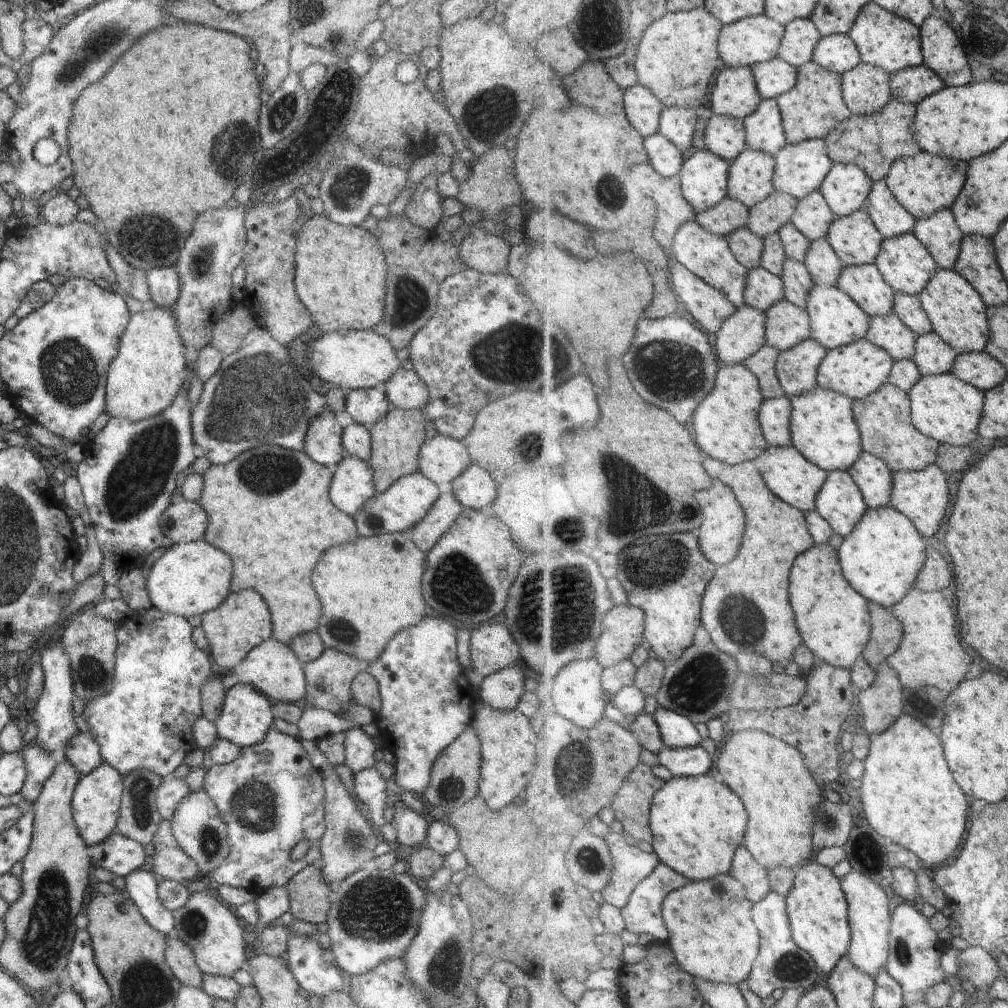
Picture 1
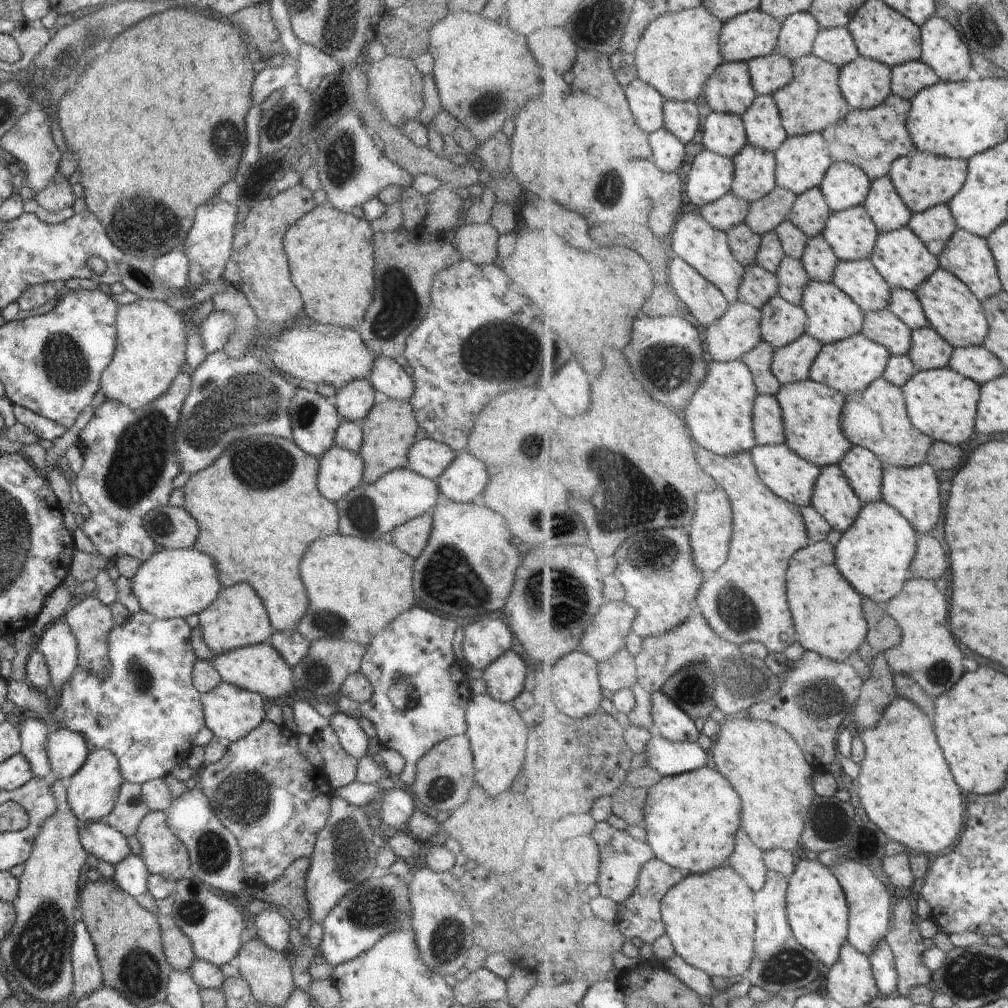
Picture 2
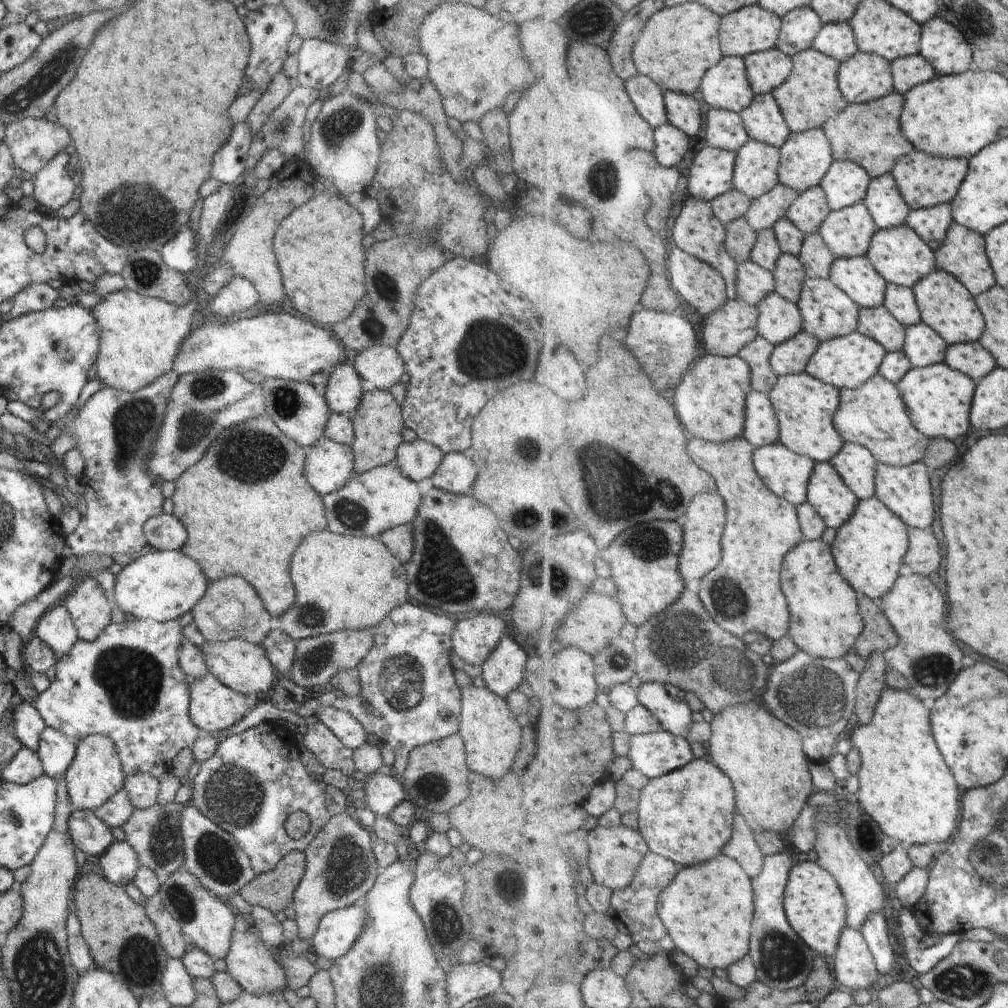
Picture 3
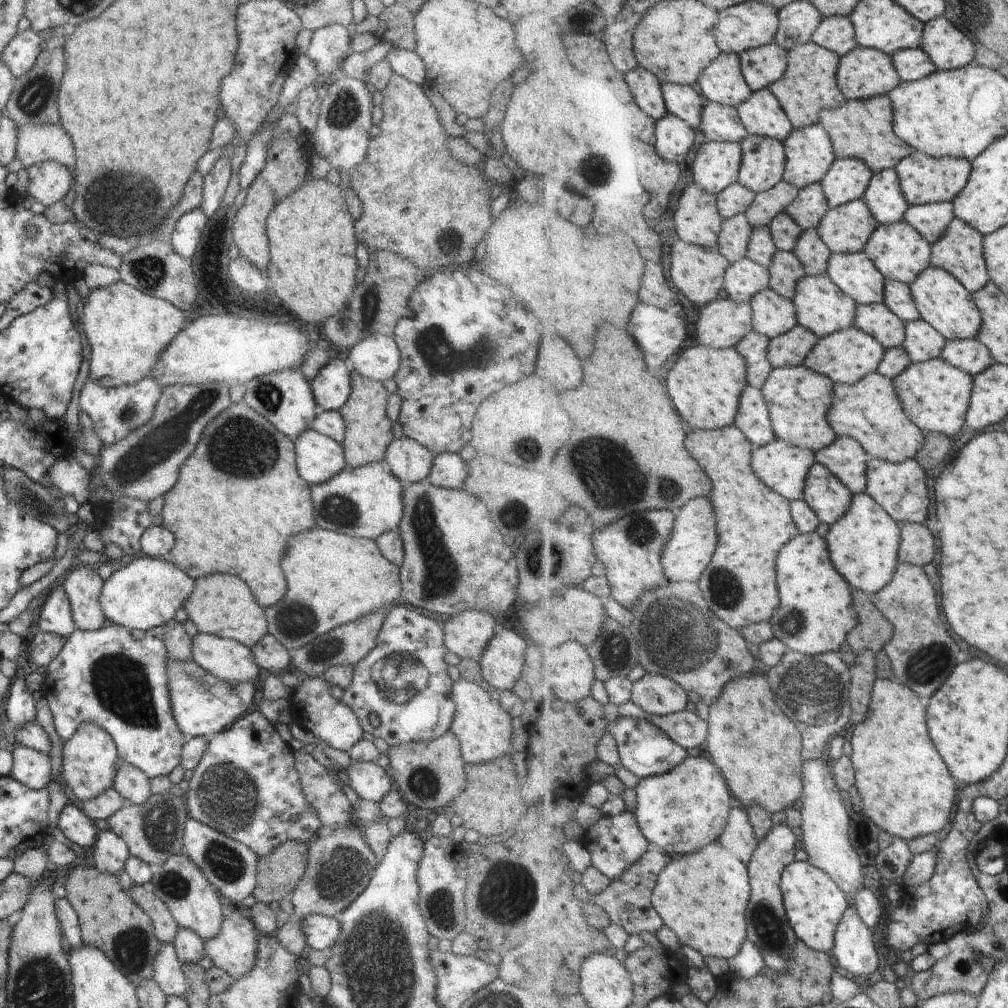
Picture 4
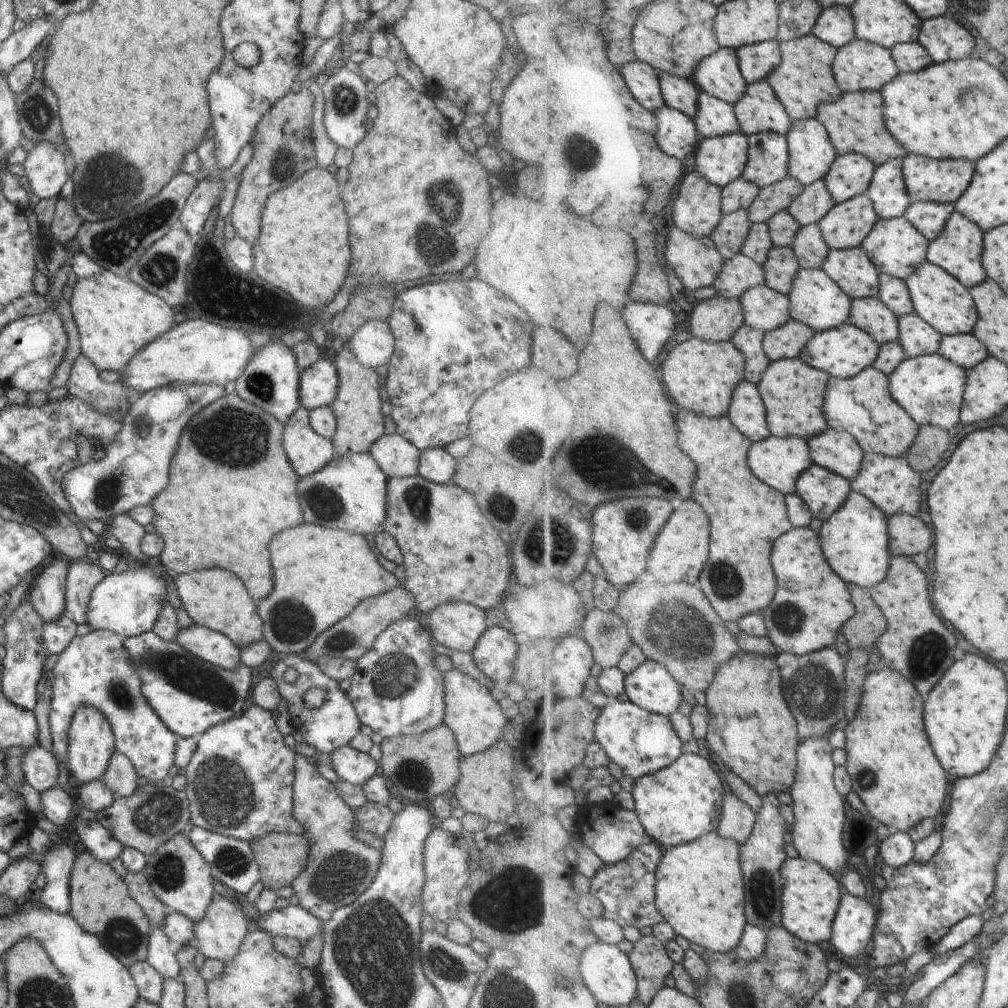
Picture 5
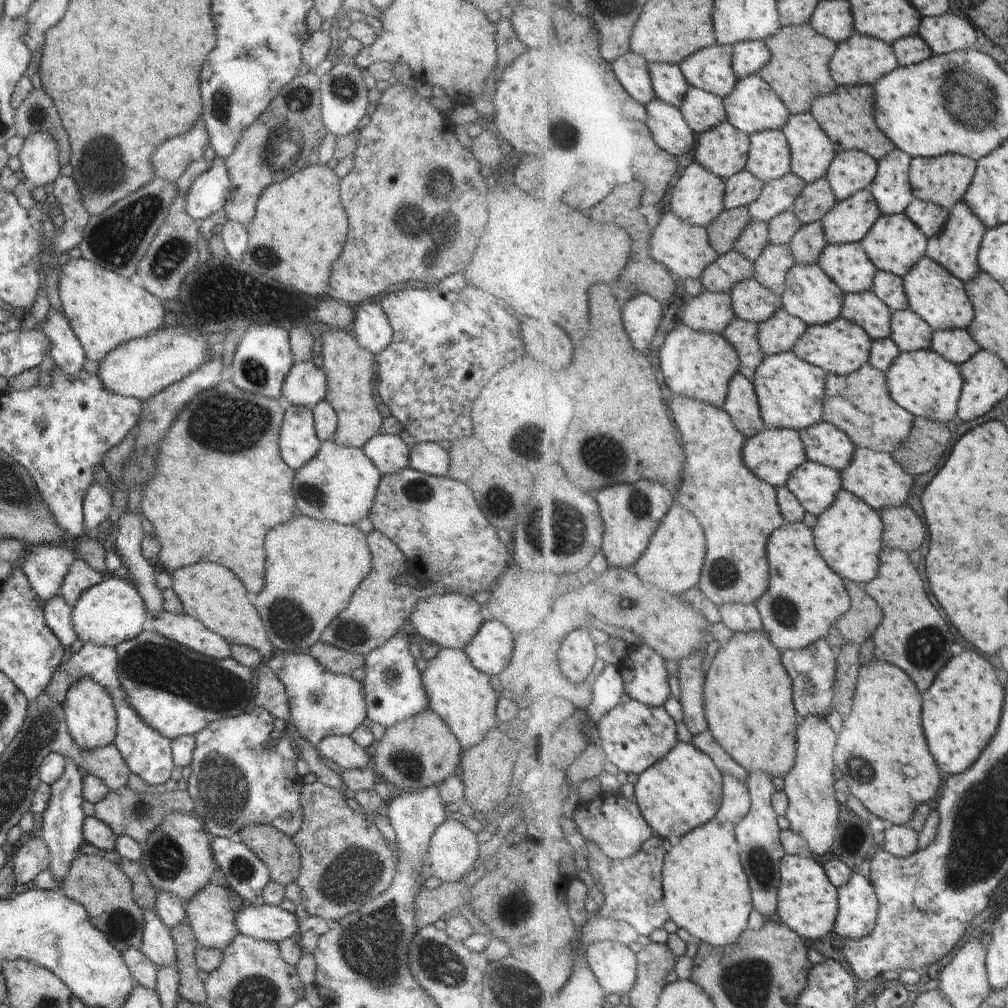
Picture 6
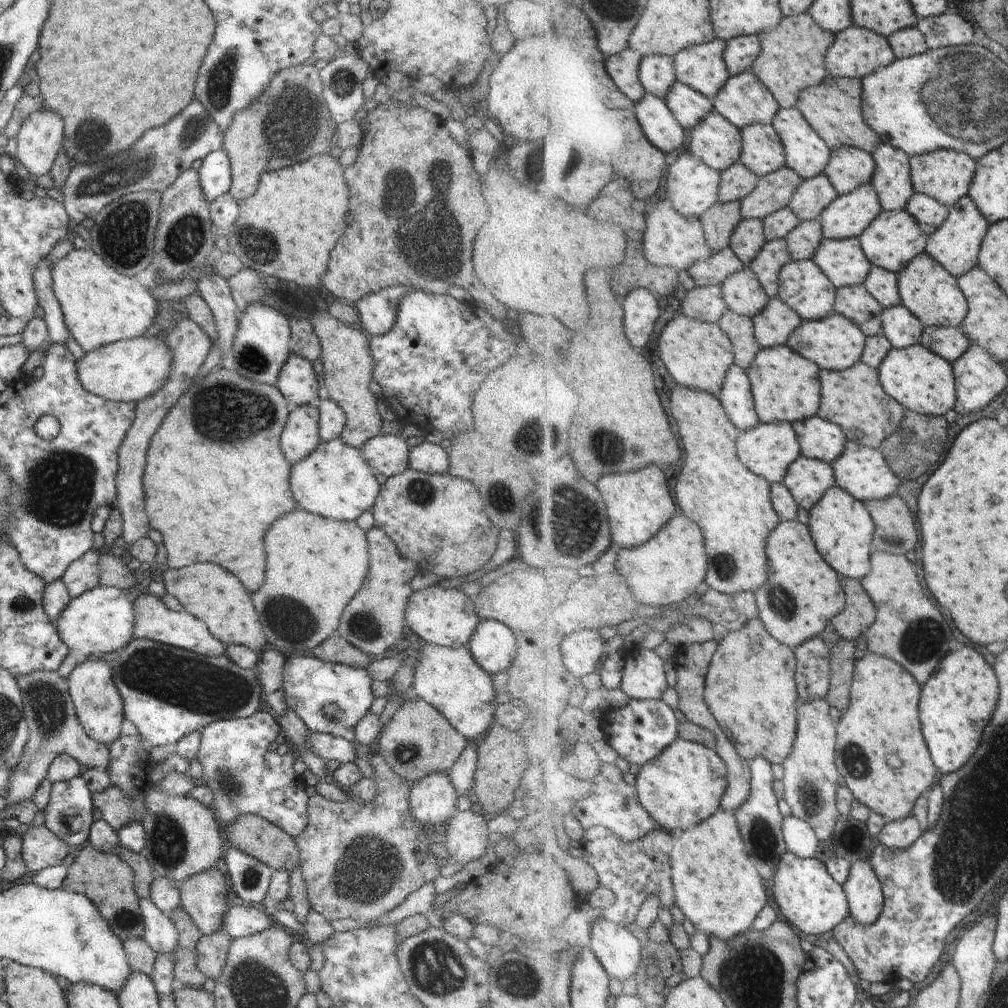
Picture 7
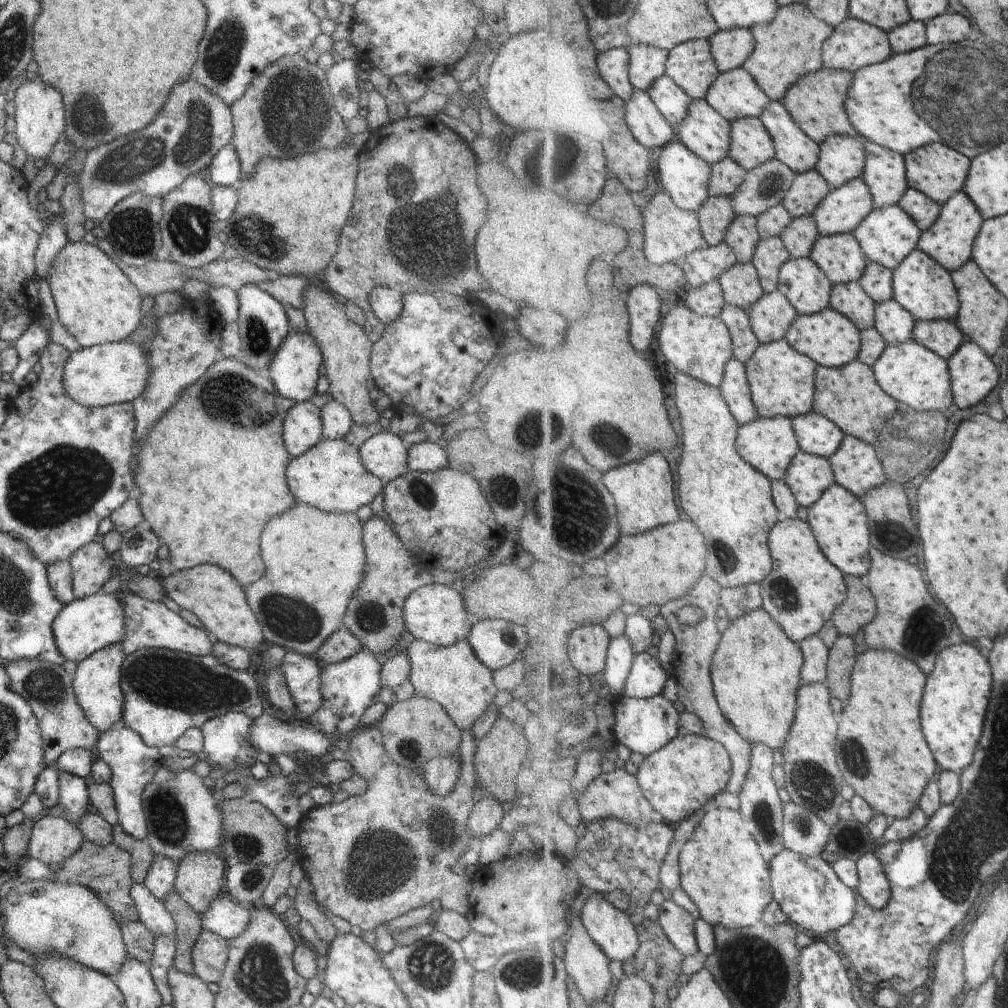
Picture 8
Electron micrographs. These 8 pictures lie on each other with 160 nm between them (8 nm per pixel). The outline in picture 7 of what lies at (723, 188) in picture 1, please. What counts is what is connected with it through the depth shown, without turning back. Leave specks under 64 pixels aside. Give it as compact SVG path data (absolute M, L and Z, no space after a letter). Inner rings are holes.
M712 109L690 133L689 149L712 168L725 171L741 160L743 129L718 109Z

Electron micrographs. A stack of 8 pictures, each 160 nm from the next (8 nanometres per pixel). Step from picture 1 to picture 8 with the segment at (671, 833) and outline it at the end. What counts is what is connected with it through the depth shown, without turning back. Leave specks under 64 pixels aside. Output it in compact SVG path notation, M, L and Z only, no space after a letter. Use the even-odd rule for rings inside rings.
M680 734L666 747L645 757L639 781L646 798L666 816L666 822L677 826L728 788L735 767L730 754L724 744L708 736Z

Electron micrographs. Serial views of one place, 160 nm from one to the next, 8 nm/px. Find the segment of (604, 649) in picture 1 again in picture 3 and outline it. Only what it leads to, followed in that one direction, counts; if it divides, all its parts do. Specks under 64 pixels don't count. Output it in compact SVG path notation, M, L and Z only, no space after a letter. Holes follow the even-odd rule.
M592 592L586 602L580 602L582 606L576 608L576 612L570 612L570 616L560 624L556 630L558 640L562 642L562 647L584 648L584 652L590 652L592 656L598 656L604 648L612 644L614 638L622 634L622 628L626 624L626 614L618 598L612 596L602 596Z

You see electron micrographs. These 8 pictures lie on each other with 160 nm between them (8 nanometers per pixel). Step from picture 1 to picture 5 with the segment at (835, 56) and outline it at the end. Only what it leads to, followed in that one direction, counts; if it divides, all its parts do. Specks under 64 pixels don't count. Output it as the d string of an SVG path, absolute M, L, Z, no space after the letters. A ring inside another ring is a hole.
M842 5L823 9L823 15L814 32L839 49L848 46L857 38L857 22L853 9Z

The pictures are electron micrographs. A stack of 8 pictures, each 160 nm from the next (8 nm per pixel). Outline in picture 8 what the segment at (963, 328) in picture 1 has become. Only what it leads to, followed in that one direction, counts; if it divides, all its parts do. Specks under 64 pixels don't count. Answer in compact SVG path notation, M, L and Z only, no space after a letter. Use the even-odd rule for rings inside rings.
M920 248L895 270L895 299L920 321L957 321L962 306L953 273Z

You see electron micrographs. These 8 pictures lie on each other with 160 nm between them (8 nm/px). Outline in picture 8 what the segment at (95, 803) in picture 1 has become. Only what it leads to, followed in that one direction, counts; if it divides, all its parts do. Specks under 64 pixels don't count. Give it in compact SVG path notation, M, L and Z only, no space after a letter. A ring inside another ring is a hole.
M121 643L108 645L81 660L72 676L76 700L88 722L97 728L98 732L122 725L124 697L120 688L120 673L124 657Z

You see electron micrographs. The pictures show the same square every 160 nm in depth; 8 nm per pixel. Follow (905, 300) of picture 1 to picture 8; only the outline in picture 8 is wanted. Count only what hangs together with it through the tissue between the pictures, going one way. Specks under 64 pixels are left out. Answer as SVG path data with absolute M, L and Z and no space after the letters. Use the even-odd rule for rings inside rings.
M869 261L861 283L867 293L878 303L895 298L895 270L883 264Z

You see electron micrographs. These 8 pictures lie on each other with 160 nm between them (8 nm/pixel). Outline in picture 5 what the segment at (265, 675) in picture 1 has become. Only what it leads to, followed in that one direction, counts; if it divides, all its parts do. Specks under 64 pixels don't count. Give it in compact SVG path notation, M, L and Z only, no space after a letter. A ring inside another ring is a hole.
M194 622L190 626L179 628L175 641L202 660L223 669L233 669L241 662L240 648L232 640Z

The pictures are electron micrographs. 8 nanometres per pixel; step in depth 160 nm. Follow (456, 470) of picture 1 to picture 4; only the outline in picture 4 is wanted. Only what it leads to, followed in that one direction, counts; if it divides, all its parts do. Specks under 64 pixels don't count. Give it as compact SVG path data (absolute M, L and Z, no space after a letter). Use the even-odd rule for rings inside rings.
M402 436L402 438L394 439L390 442L384 460L390 464L390 473L396 478L404 481L406 484L426 481L430 470L432 470L432 462L435 455L424 448L413 439Z

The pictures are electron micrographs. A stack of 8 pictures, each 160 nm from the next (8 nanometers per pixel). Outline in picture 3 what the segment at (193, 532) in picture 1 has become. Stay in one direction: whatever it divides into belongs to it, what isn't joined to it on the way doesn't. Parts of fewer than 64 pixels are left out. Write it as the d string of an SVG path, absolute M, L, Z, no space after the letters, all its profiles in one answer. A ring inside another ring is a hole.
M161 513L143 525L146 543L160 551L181 550L188 540L184 524L174 514Z

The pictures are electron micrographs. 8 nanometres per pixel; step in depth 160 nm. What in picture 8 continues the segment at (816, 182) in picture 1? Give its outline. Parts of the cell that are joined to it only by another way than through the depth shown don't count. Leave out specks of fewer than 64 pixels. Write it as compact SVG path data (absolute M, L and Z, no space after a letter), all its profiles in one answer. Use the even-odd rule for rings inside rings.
M772 101L761 119L767 124L775 140L777 157L797 175L817 168L821 144L800 128L782 101Z

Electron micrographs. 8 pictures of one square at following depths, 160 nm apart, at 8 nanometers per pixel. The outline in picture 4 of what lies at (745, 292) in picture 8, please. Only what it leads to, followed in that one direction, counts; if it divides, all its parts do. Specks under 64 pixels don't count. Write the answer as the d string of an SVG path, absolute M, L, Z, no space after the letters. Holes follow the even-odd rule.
M774 289L756 294L751 304L755 331L771 340L788 334L800 324L798 306Z

